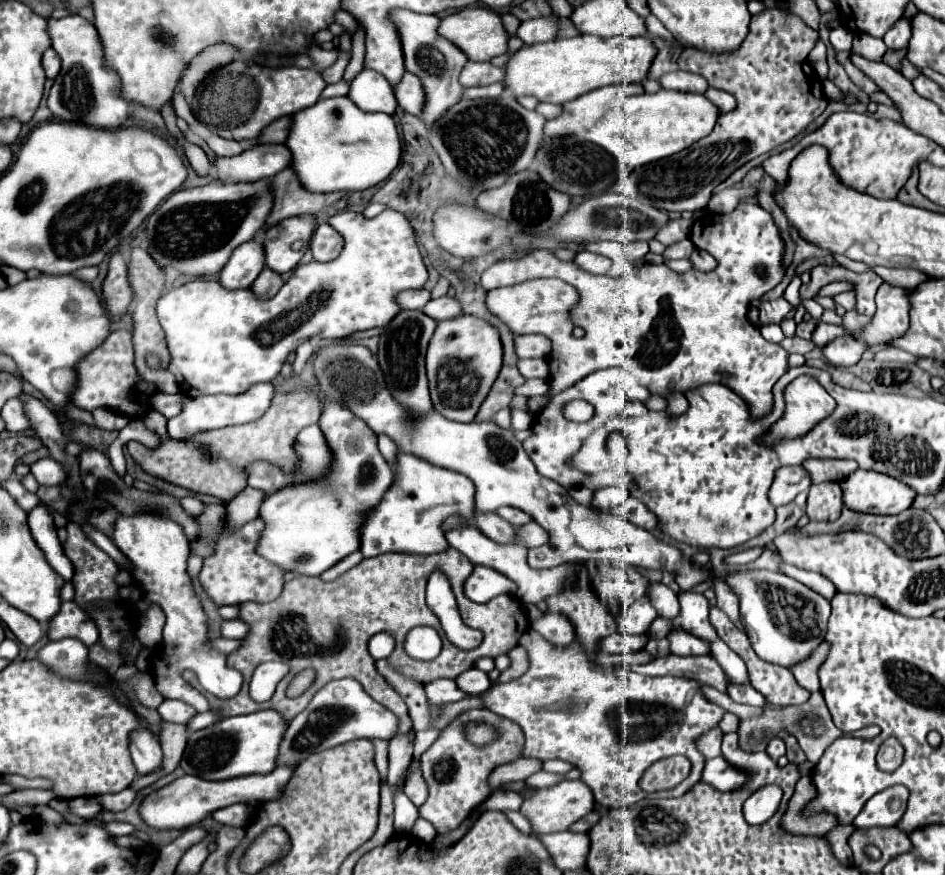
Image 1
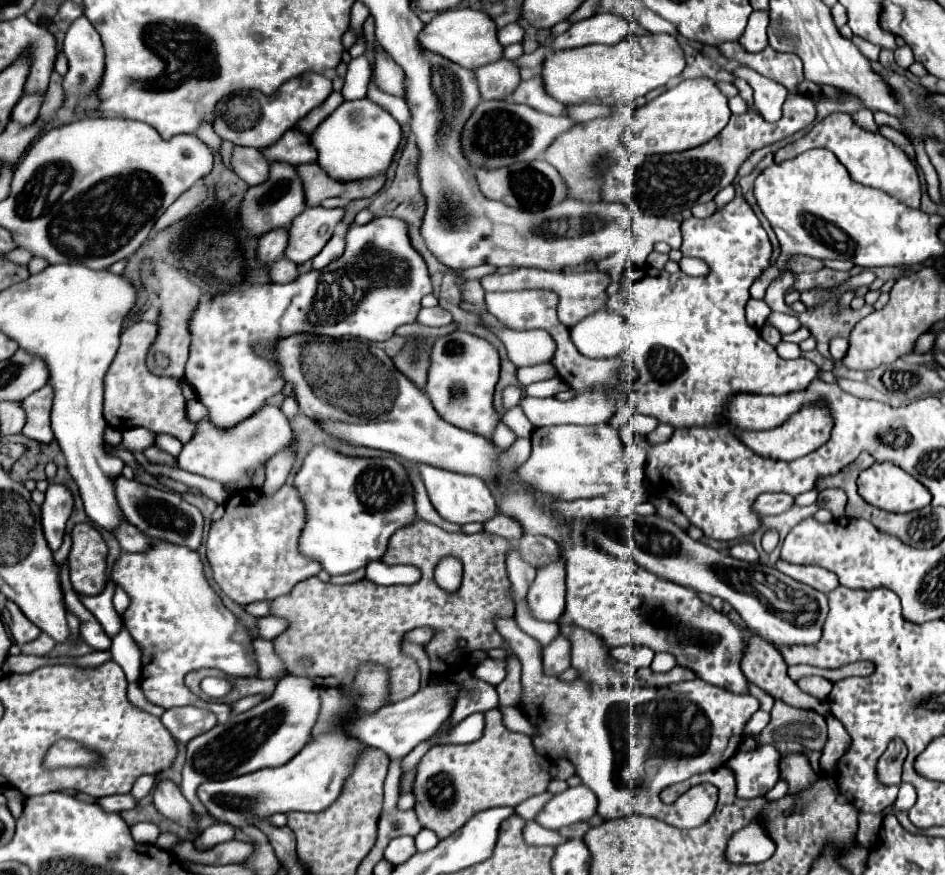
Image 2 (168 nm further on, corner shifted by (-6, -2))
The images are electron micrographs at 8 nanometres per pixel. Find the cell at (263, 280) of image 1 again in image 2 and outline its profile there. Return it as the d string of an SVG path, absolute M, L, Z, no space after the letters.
M280 259L270 267L270 281L272 283L290 283L296 277L298 277L298 269L288 259Z

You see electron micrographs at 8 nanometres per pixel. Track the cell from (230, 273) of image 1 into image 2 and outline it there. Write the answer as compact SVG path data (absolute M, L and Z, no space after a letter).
M274 229L274 231L268 231L266 235L262 235L258 239L258 247L256 247L256 259L260 263L274 263L286 249L286 243L288 243L288 233L284 229Z

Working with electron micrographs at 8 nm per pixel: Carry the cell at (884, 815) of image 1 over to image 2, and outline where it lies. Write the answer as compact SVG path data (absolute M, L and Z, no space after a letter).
M902 783L900 793L898 793L896 801L892 803L892 809L896 813L904 813L904 811L910 811L914 803L916 803L916 791L914 791L914 787L908 785L908 783Z

